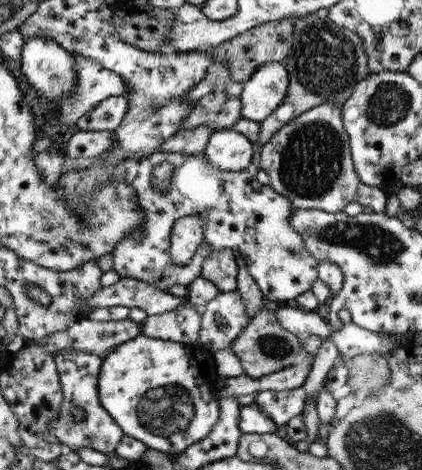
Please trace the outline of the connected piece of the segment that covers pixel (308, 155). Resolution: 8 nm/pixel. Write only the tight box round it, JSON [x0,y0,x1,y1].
[259,102,388,213]

